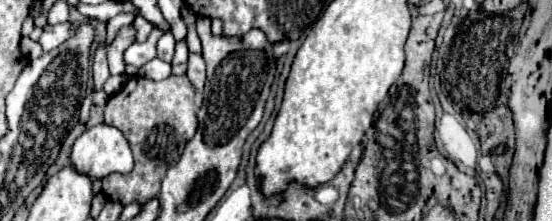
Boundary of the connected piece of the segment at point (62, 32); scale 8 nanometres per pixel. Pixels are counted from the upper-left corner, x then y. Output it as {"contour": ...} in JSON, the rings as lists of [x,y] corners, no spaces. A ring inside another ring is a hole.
{"contour":[[[59,23],[59,25],[45,25],[43,33],[39,37],[39,43],[43,47],[43,51],[51,51],[55,47],[59,47],[63,41],[67,41],[71,37],[73,29],[69,23]]]}

